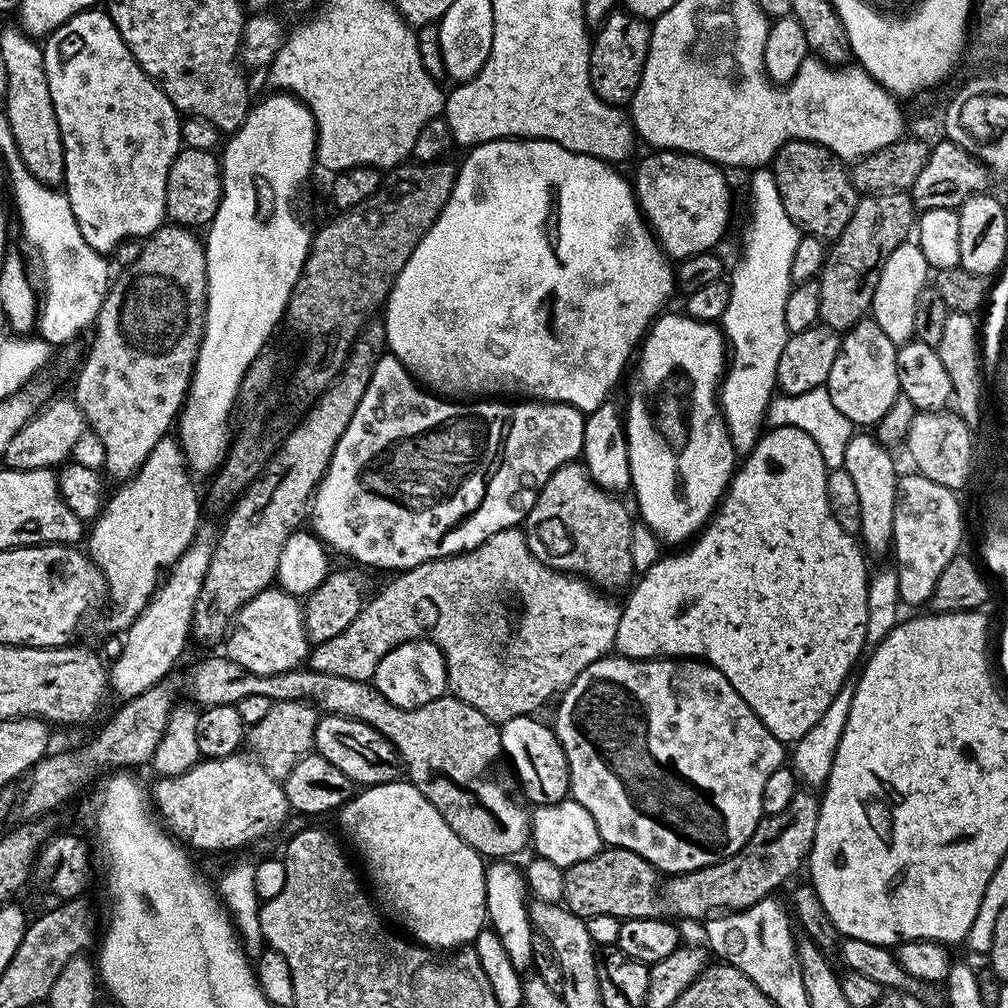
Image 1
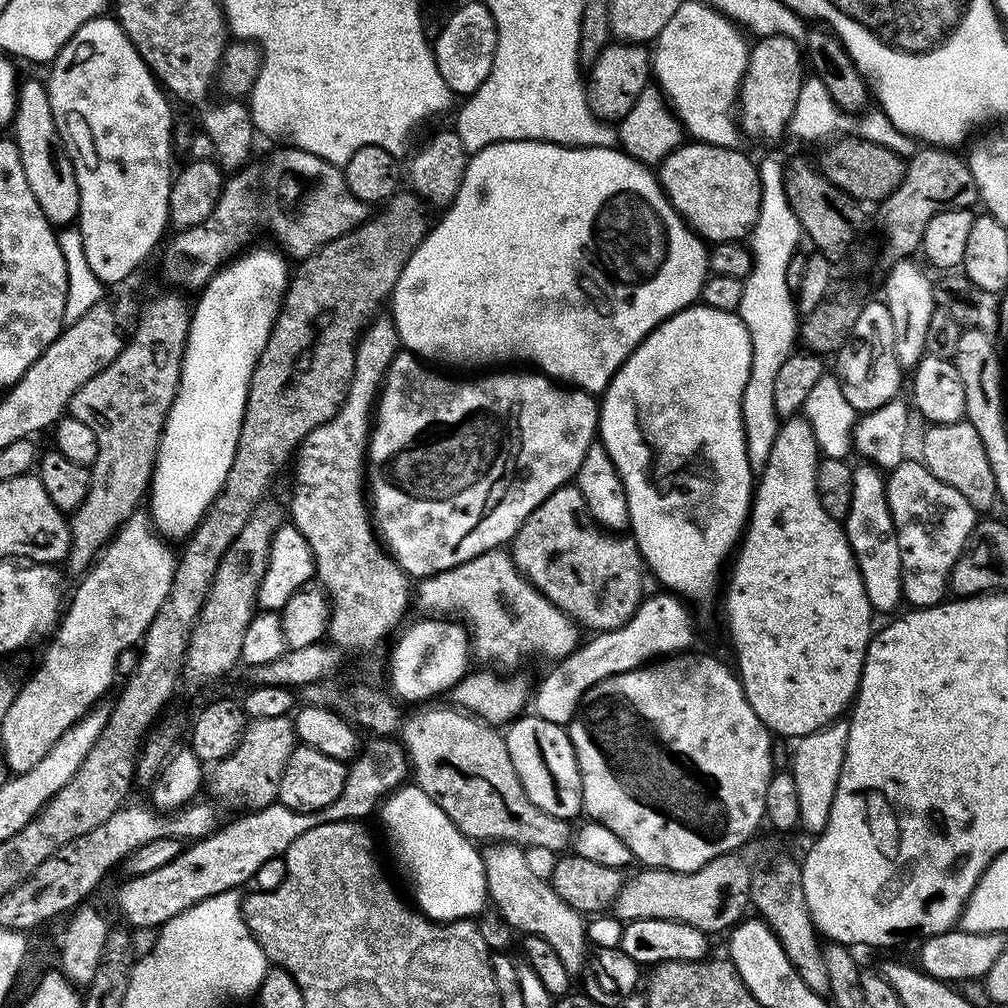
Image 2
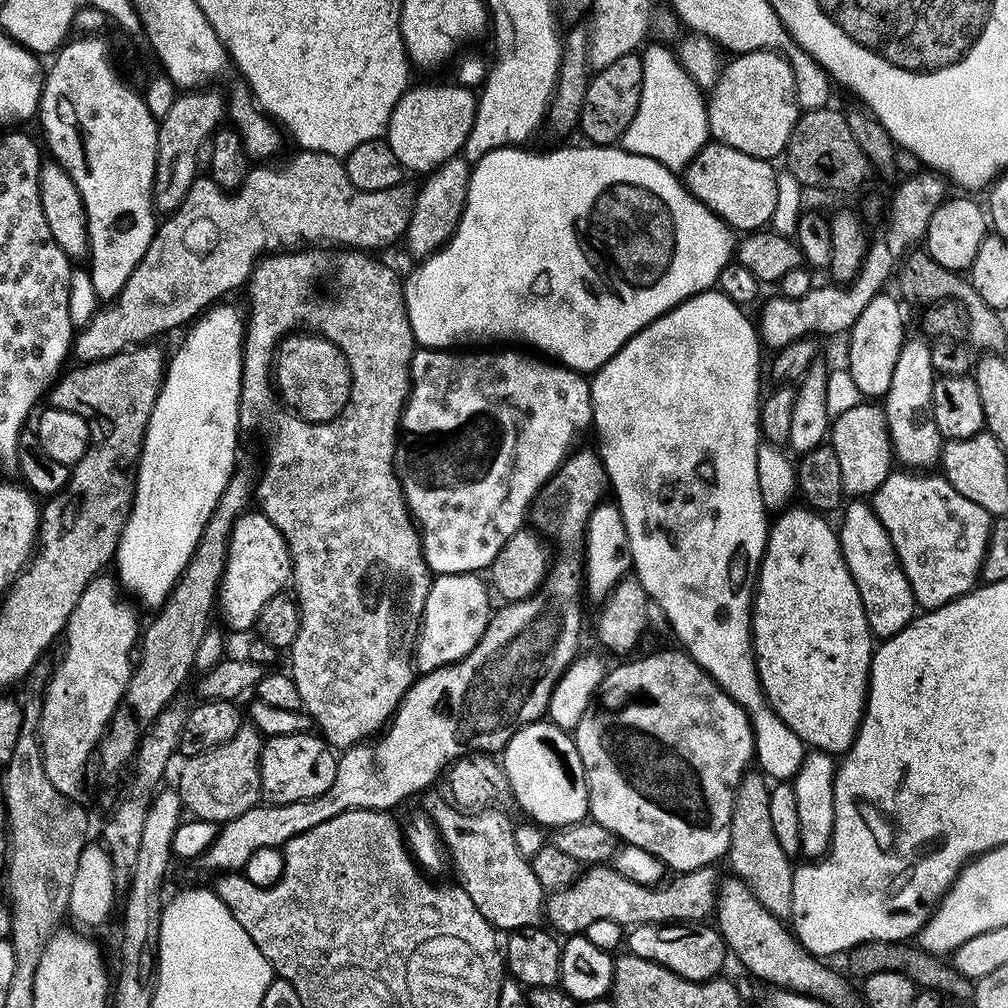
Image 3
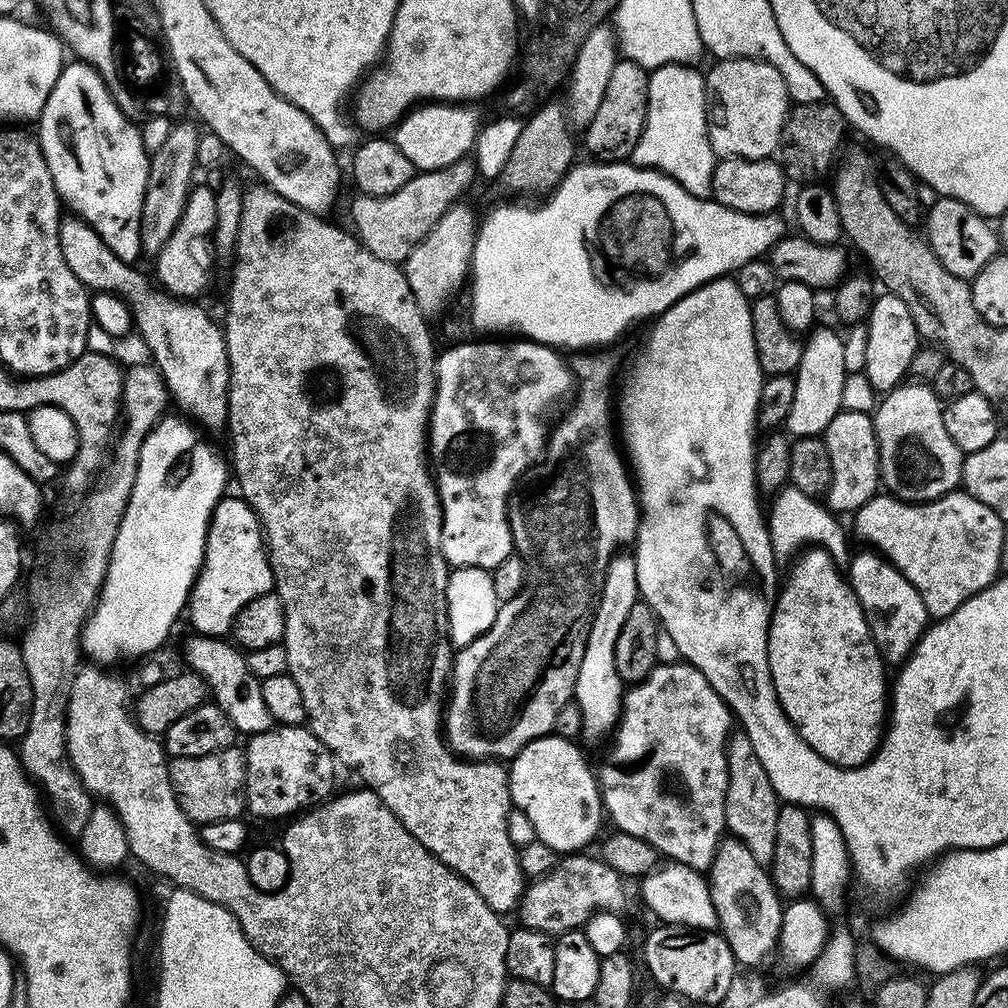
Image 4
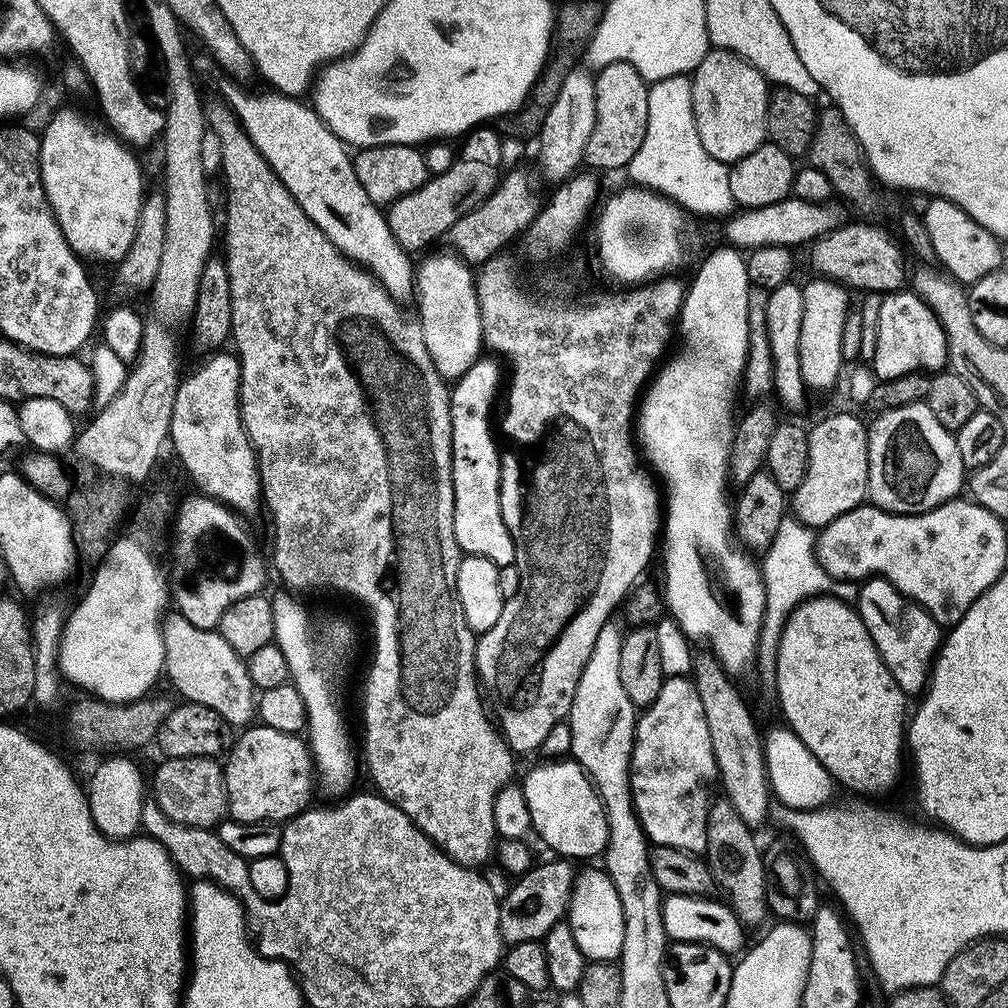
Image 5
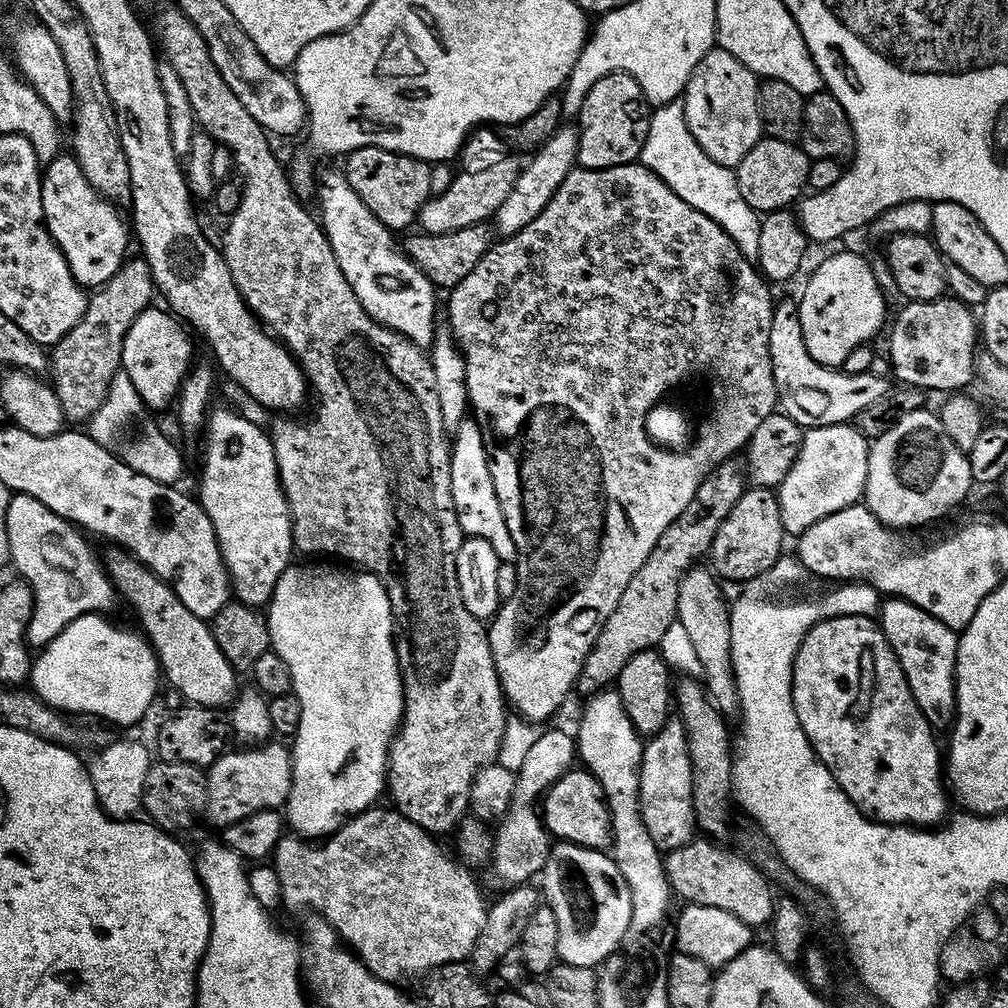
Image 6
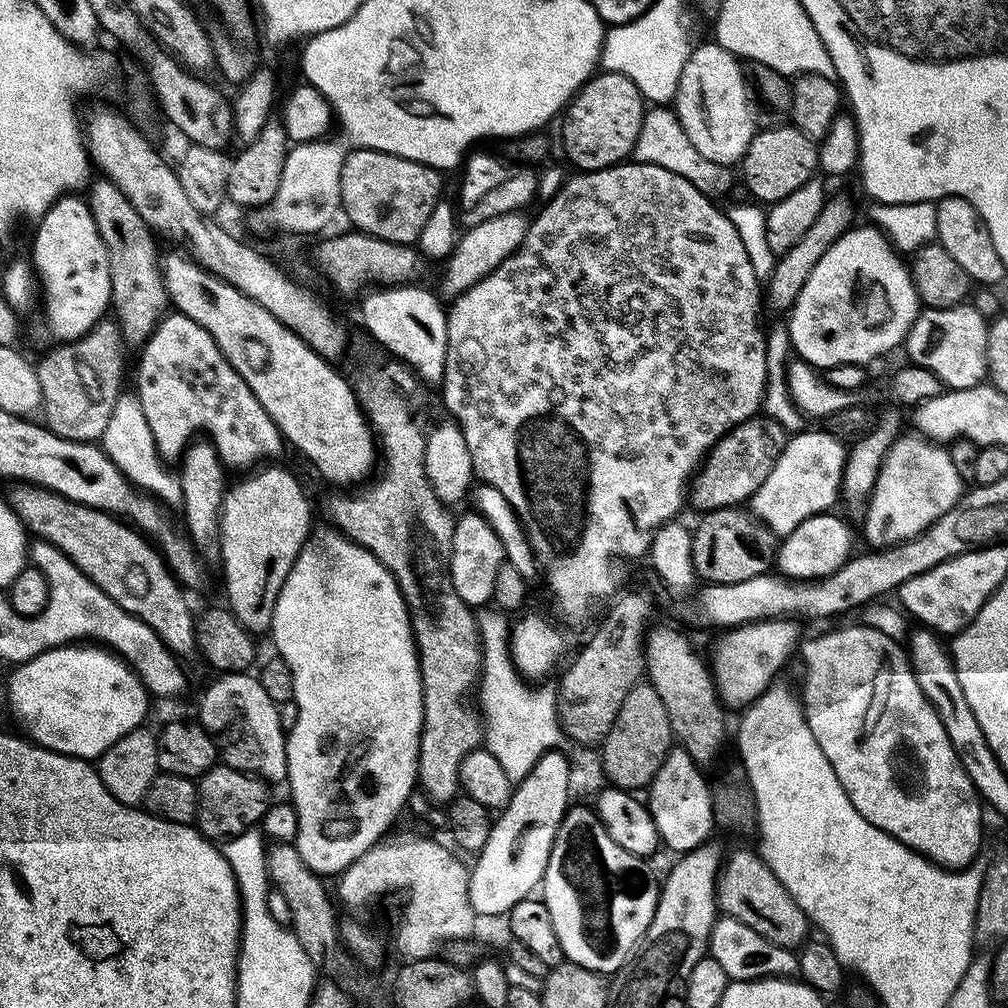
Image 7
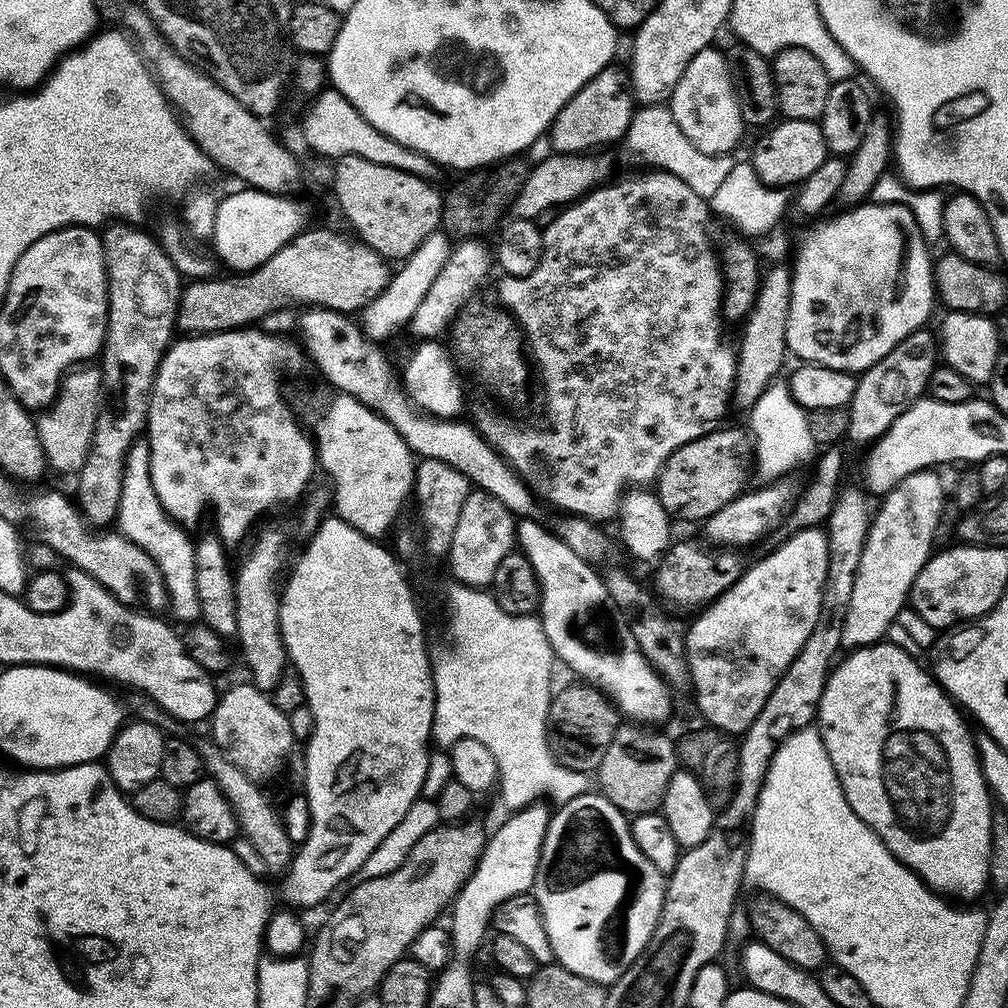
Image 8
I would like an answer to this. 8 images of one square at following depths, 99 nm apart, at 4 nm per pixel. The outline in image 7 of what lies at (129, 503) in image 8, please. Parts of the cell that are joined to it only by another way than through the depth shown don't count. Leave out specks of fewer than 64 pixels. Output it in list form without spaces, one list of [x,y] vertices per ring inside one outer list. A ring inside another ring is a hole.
[[[122,394],[116,399],[110,422],[106,426],[102,437],[102,447],[114,466],[131,482],[139,491],[155,498],[161,505],[183,505],[182,490],[175,471],[164,472],[165,461],[161,460],[154,434],[150,434],[150,425],[146,423],[146,414],[142,414],[139,395]]]

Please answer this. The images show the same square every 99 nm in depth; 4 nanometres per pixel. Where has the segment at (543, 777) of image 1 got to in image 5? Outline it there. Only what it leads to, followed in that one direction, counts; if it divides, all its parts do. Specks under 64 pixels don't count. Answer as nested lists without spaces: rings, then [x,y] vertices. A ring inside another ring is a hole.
[[[548,758],[545,764],[536,764],[522,779],[526,794],[526,806],[530,806],[530,818],[535,835],[540,835],[555,855],[560,858],[571,858],[579,862],[587,856],[599,857],[608,844],[608,823],[604,813],[604,803],[596,793],[596,788],[588,778],[588,773],[571,758]]]

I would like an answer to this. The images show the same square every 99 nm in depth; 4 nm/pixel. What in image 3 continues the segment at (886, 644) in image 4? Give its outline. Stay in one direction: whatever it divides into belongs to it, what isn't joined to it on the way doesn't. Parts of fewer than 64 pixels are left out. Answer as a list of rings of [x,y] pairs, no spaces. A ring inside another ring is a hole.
[[[863,499],[845,503],[843,512],[844,521],[838,524],[840,549],[850,570],[850,578],[854,578],[854,586],[858,586],[858,598],[862,598],[866,622],[873,637],[887,638],[898,634],[898,630],[905,628],[917,615],[918,605],[904,567],[890,542],[890,534],[886,534],[886,526],[878,522],[878,514],[874,514],[871,503]]]

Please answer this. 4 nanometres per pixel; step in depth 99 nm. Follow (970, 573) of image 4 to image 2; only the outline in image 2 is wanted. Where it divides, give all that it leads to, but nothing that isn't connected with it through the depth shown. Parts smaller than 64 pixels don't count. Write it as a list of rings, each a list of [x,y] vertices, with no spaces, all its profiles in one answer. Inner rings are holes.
[[[905,458],[896,468],[891,469],[887,473],[886,483],[888,485],[888,501],[890,502],[890,514],[894,518],[894,526],[896,527],[896,537],[898,538],[898,550],[902,558],[902,586],[904,587],[903,599],[909,600],[912,608],[933,608],[934,605],[941,603],[945,599],[946,593],[949,591],[948,579],[952,573],[954,562],[958,562],[958,558],[962,554],[962,550],[968,541],[968,535],[974,530],[978,519],[977,509],[970,506],[970,502],[966,502],[966,498],[962,498],[962,494],[958,494],[958,490],[954,490],[954,486],[946,486],[946,482],[942,482],[938,478],[934,478],[934,474],[930,474],[930,470],[919,459],[911,460]]]

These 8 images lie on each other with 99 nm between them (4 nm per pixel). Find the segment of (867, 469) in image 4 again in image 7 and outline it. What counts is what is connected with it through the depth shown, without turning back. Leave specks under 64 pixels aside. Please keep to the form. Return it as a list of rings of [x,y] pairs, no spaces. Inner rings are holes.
[[[826,430],[804,431],[787,439],[770,474],[766,474],[766,482],[758,486],[750,501],[752,515],[778,538],[789,536],[806,518],[829,511],[829,507],[832,504],[834,506],[839,499],[841,478],[847,460],[845,443]]]

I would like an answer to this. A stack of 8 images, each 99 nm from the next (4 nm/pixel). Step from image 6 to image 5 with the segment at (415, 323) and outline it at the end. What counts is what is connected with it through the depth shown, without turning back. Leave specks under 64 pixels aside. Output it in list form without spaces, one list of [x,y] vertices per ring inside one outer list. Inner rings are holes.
[[[228,82],[222,99],[240,121],[258,154],[266,158],[282,186],[290,190],[294,202],[302,206],[314,226],[338,246],[342,255],[361,264],[392,297],[407,301],[406,298],[413,295],[413,257],[392,237],[381,205],[375,204],[370,194],[362,190],[362,182],[358,182],[358,174],[354,174],[352,156],[344,141],[324,125],[311,103],[275,90],[267,91],[247,92],[244,86]]]

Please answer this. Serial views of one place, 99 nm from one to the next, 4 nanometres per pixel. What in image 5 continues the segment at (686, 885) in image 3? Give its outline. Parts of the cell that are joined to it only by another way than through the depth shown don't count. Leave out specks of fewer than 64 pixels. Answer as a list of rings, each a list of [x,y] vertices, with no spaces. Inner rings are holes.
[[[551,859],[545,864],[537,863],[525,876],[513,883],[516,885],[508,893],[503,893],[498,926],[505,945],[513,946],[531,940],[543,941],[551,928],[557,927],[567,917],[577,869],[571,859]]]

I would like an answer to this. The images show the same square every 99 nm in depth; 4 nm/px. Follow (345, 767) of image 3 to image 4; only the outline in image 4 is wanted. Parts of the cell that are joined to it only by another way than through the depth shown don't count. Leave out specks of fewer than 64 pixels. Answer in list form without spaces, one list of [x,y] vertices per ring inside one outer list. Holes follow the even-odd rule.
[[[588,350],[583,354],[573,355],[576,357],[571,358],[570,367],[574,377],[576,401],[565,410],[564,417],[553,428],[551,425],[540,459],[524,471],[524,475],[517,480],[512,495],[508,497],[508,525],[515,555],[519,556],[524,564],[524,584],[520,587],[520,593],[514,598],[501,603],[498,614],[494,618],[494,626],[490,626],[490,630],[486,630],[486,634],[482,634],[477,640],[470,642],[455,653],[450,677],[450,691],[446,696],[446,711],[442,716],[442,732],[446,737],[448,747],[461,758],[511,762],[527,744],[549,735],[555,729],[558,710],[562,710],[562,706],[570,704],[576,691],[578,666],[582,666],[582,654],[586,646],[588,631],[592,625],[592,616],[596,612],[596,600],[600,596],[604,571],[608,568],[608,563],[612,561],[613,556],[617,555],[619,548],[616,547],[619,544],[631,545],[635,541],[636,521],[640,515],[640,505],[629,465],[618,447],[618,436],[614,431],[614,396],[613,393],[612,396],[608,393],[608,387],[611,386],[612,375],[616,372],[616,360],[608,352],[611,351]]]

